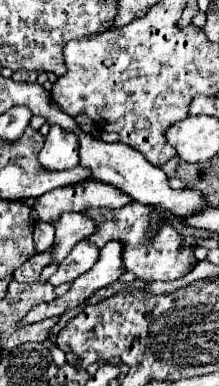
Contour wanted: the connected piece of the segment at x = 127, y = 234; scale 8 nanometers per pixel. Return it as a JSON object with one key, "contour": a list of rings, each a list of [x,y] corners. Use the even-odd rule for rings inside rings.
{"contour":[[[126,204],[118,210],[106,210],[106,208],[88,208],[82,212],[84,216],[92,218],[96,224],[96,230],[86,240],[94,244],[96,248],[104,248],[110,240],[118,240],[122,244],[122,262],[124,270],[136,274],[142,282],[154,282],[154,280],[178,280],[184,274],[192,270],[192,252],[190,248],[180,248],[182,236],[176,232],[176,228],[166,222],[166,212],[160,208],[152,208],[146,204]],[[154,234],[154,236],[148,236]]]}

